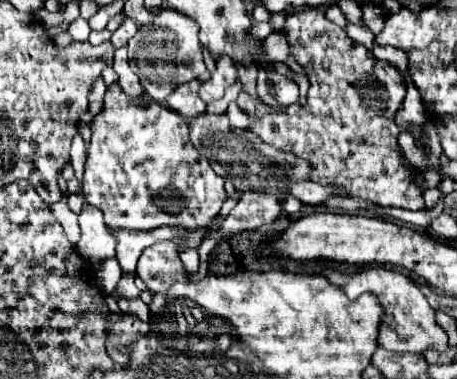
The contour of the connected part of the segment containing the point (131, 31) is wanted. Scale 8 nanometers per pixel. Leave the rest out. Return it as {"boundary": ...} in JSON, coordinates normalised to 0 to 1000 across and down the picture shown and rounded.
{"boundary":[[[271,50],[271,61],[263,66],[263,77],[254,87],[245,87],[245,108],[254,108],[254,124],[276,124],[280,108],[298,92],[302,71],[289,50]]]}

